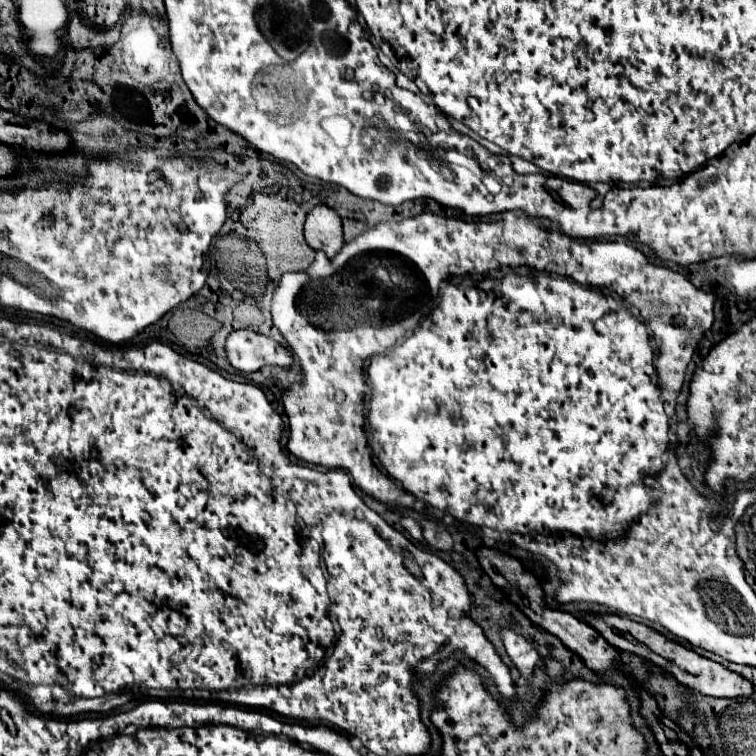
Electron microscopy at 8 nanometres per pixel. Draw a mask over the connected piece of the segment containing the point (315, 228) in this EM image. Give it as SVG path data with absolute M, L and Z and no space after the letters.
M315 205L305 221L305 239L313 249L323 249L333 257L343 247L341 217L329 205Z

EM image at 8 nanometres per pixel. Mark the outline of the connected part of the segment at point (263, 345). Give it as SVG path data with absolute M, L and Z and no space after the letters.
M237 329L229 333L225 353L229 363L243 373L253 373L265 365L289 367L293 361L285 347L253 329Z

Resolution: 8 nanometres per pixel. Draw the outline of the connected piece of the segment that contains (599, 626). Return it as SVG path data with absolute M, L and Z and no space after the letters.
M585 615L585 621L595 627L613 647L621 649L621 651L631 651L651 663L655 663L657 667L661 667L665 673L673 675L679 683L683 683L689 689L695 689L703 695L711 695L711 697L741 697L741 695L751 695L751 683L745 681L741 675L725 669L723 665L705 659L701 655L697 655L691 649L685 649L679 643L669 641L667 637L663 637L661 633L649 629L647 625L623 619L619 615L605 615L605 617L597 617L597 615Z

